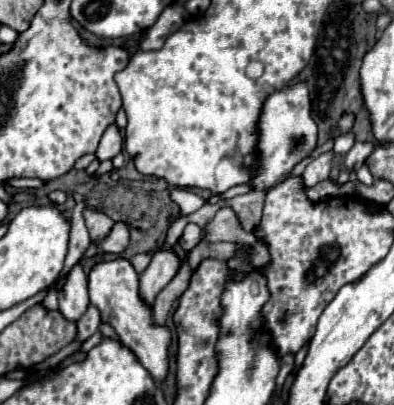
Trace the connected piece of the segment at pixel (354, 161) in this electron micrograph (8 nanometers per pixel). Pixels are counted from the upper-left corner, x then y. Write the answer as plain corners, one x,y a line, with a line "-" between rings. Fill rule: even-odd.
354,143
354,147
346,153
346,157
344,157
344,169
350,173
350,171
358,171
362,165
364,165
364,161
366,161
366,157
372,153
372,145
370,143

